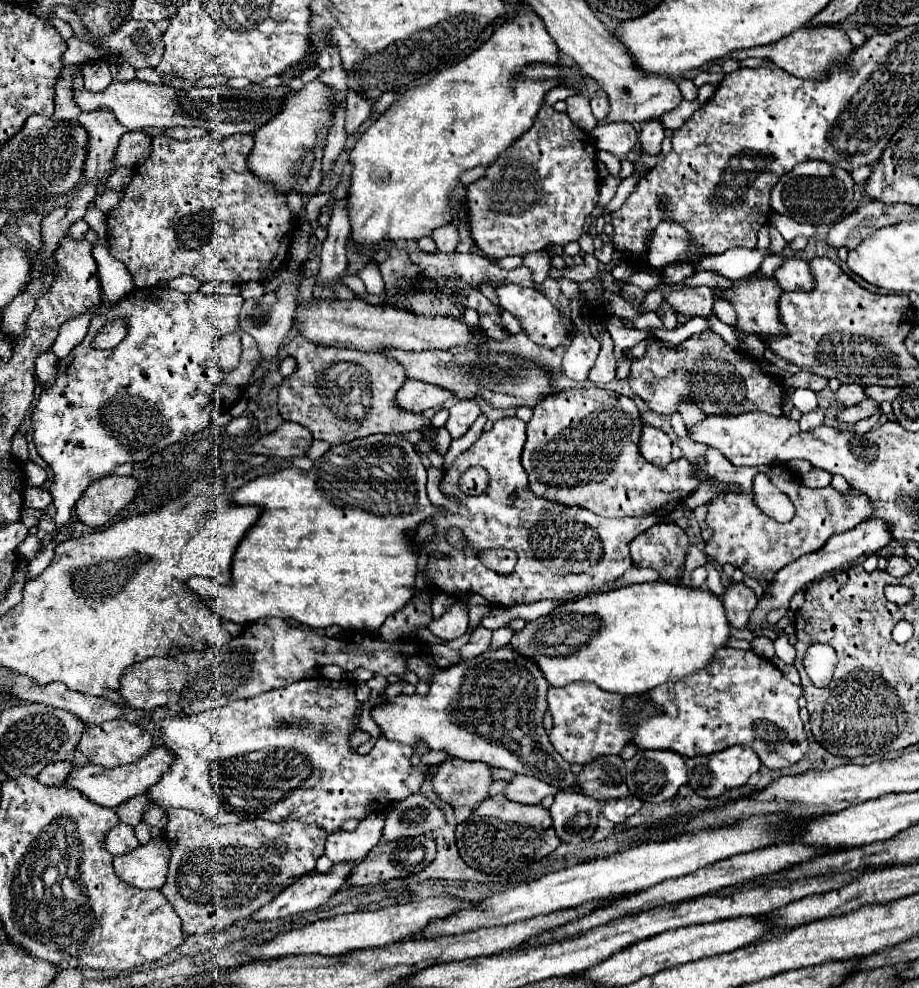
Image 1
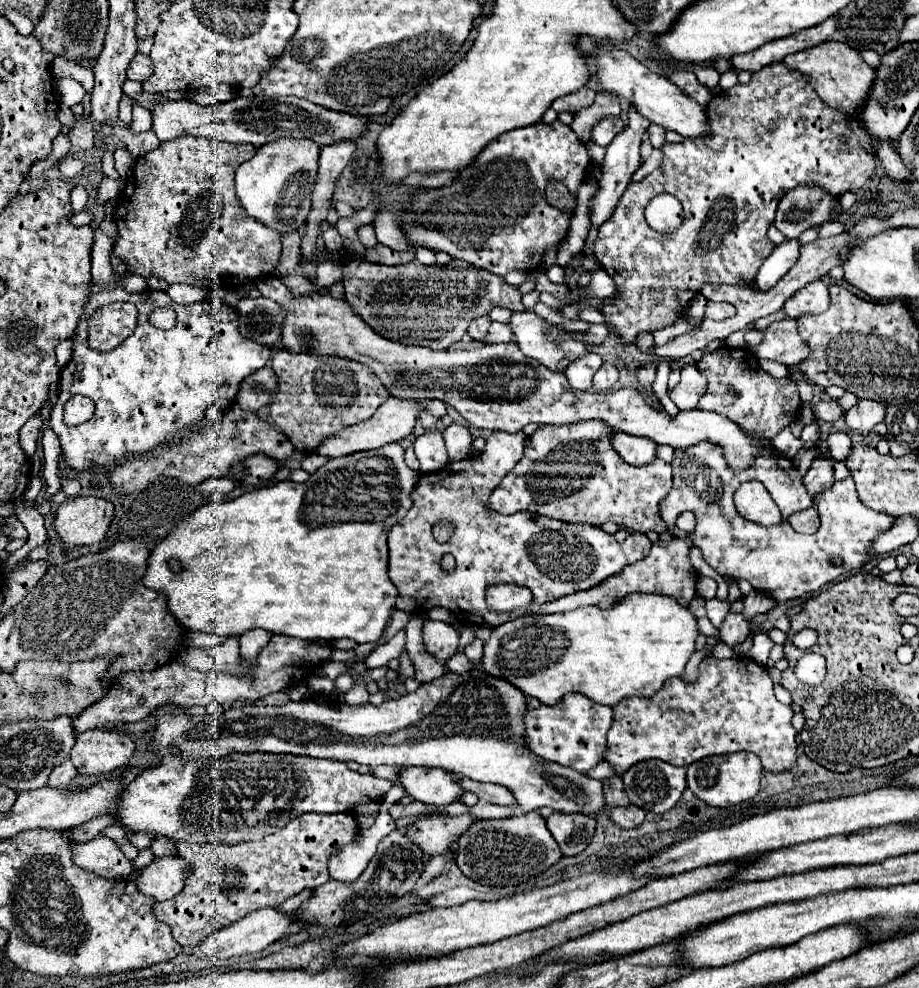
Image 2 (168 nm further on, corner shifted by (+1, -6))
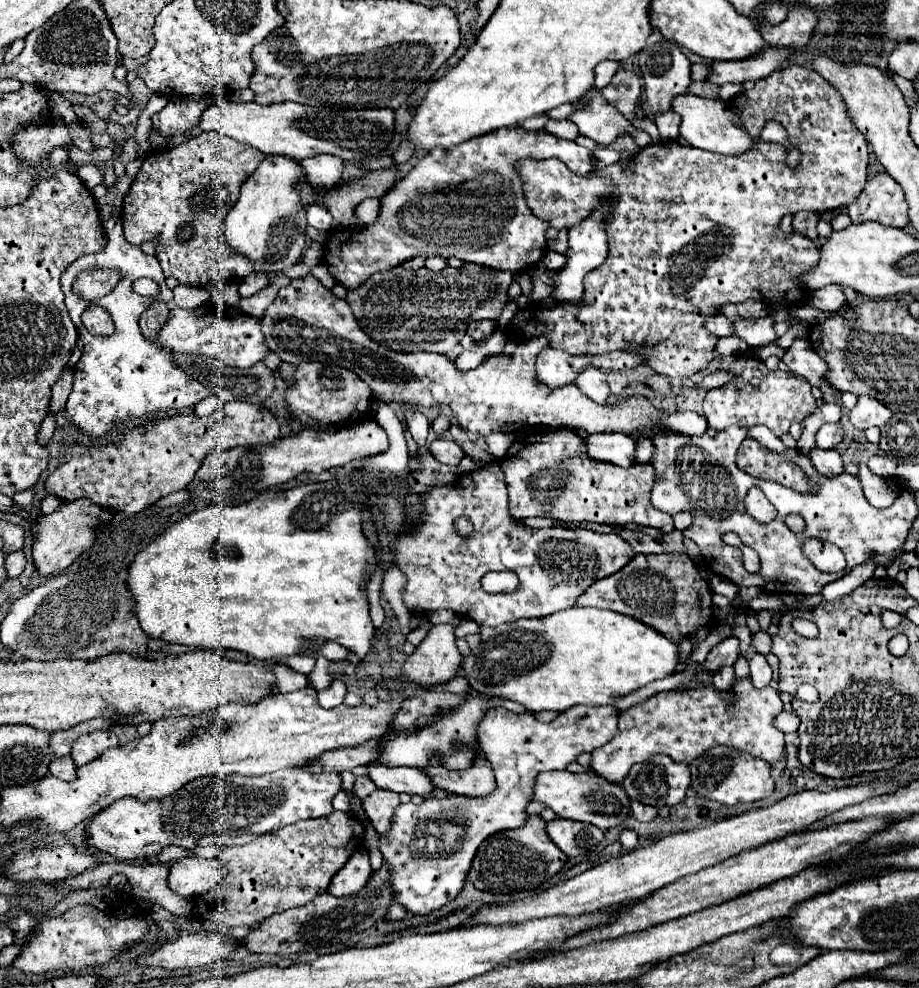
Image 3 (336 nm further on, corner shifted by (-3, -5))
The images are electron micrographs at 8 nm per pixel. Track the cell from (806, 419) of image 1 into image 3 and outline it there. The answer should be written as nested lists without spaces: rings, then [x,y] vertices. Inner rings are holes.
[[[823,425],[817,435],[817,447],[821,449],[833,449],[841,439],[843,439],[843,431],[839,429],[839,425]]]

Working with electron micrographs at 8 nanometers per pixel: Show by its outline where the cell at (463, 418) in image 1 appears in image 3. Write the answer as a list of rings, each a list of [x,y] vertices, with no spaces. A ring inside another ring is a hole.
[[[435,439],[429,445],[429,449],[433,457],[445,465],[459,465],[459,461],[465,457],[463,449],[455,441],[449,441],[449,439]]]

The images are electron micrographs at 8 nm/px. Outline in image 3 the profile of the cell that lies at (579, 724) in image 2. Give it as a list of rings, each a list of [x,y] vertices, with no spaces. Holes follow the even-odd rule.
[[[575,705],[559,713],[551,723],[543,723],[531,711],[517,715],[507,709],[491,709],[479,725],[479,739],[493,765],[497,791],[487,797],[431,797],[421,805],[405,803],[395,809],[391,835],[381,839],[383,859],[391,865],[395,899],[413,915],[427,915],[453,899],[461,891],[483,839],[525,823],[527,815],[523,811],[531,801],[535,775],[539,771],[565,769],[583,751],[603,747],[617,731],[617,715],[611,705]]]

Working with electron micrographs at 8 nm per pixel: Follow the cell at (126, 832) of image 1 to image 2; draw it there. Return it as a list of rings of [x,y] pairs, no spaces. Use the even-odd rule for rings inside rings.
[[[97,834],[87,844],[75,844],[73,862],[85,872],[95,872],[97,876],[109,880],[127,878],[129,872],[133,870],[131,860],[127,860],[119,850],[119,846],[105,834]]]

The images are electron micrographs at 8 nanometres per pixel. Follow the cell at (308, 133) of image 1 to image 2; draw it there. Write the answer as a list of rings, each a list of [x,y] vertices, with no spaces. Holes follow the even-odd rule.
[[[275,140],[257,150],[257,154],[243,162],[235,172],[235,188],[237,198],[247,216],[267,224],[277,230],[279,236],[285,236],[293,230],[299,230],[305,224],[307,214],[311,212],[311,192],[317,180],[317,162],[319,162],[319,146],[311,140]]]

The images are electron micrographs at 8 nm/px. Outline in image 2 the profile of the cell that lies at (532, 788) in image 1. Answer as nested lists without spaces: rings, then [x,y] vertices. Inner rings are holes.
[[[457,778],[459,786],[465,792],[473,792],[479,796],[479,800],[491,802],[491,804],[501,804],[501,806],[515,806],[515,798],[507,788],[501,788],[499,784],[483,784],[467,778]]]

